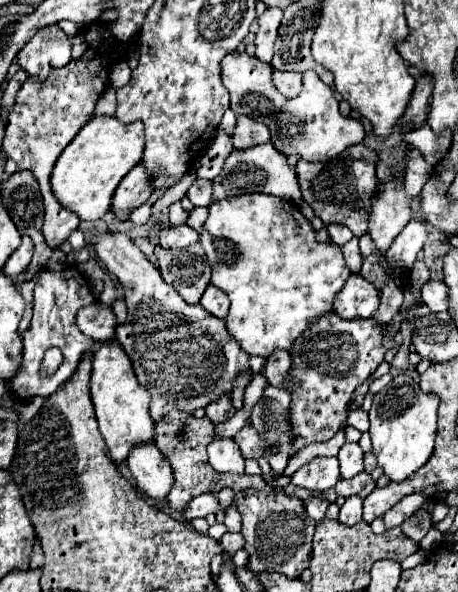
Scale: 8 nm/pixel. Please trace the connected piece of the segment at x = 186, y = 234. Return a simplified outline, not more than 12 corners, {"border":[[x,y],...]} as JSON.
{"border":[[166,226],[162,248],[188,248],[198,242],[190,226]]}

